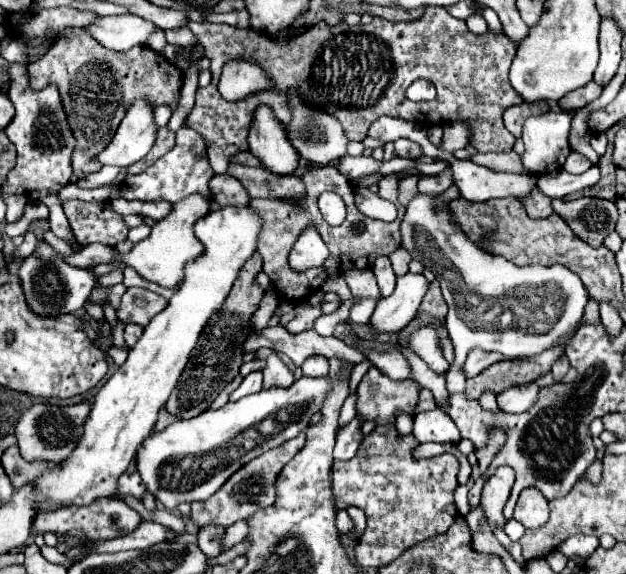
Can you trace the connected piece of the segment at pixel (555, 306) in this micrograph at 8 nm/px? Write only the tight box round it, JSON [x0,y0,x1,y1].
[401,193,589,395]

